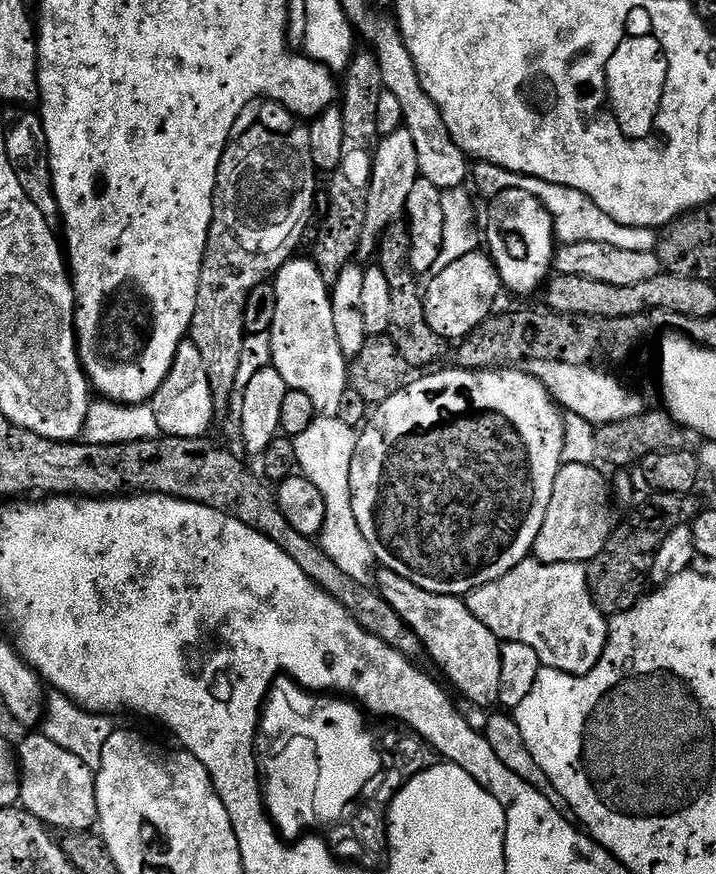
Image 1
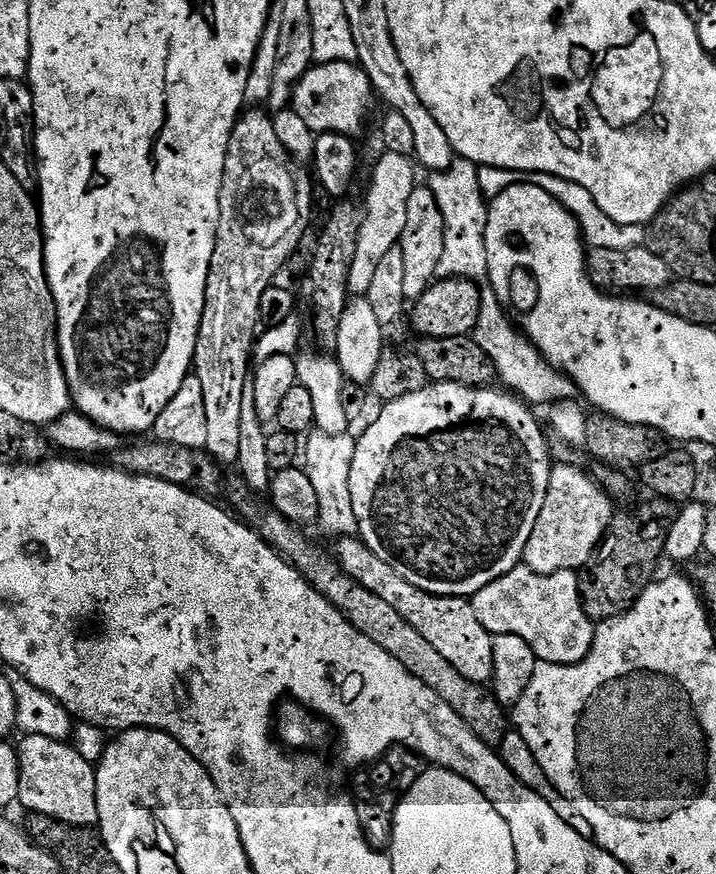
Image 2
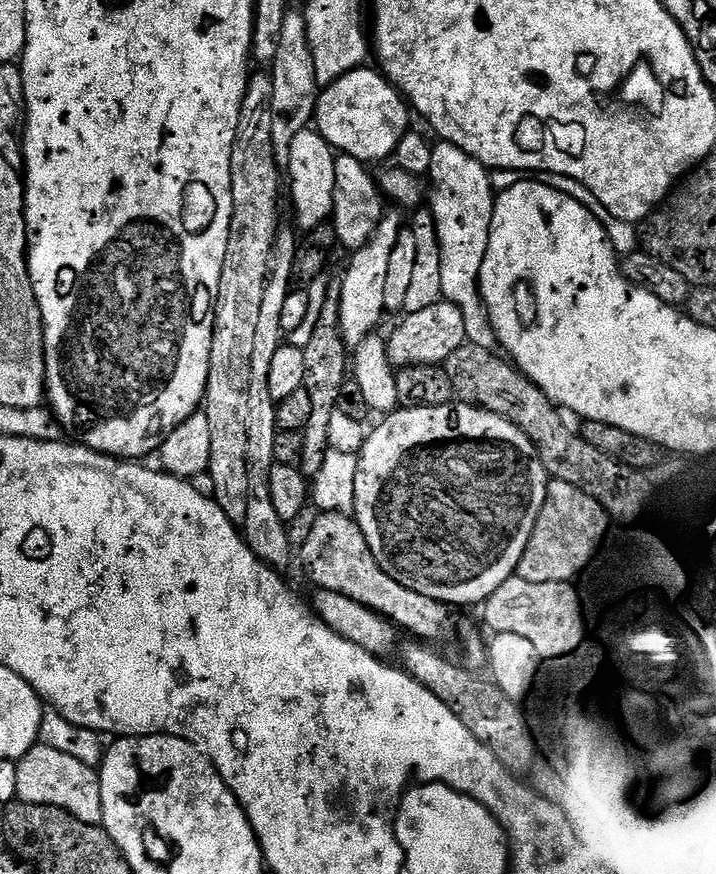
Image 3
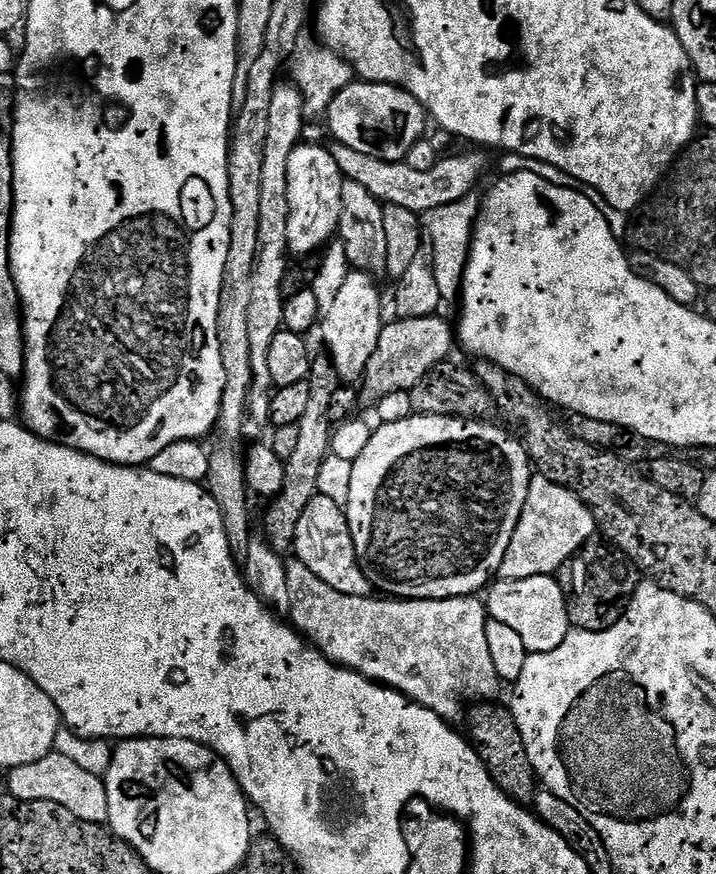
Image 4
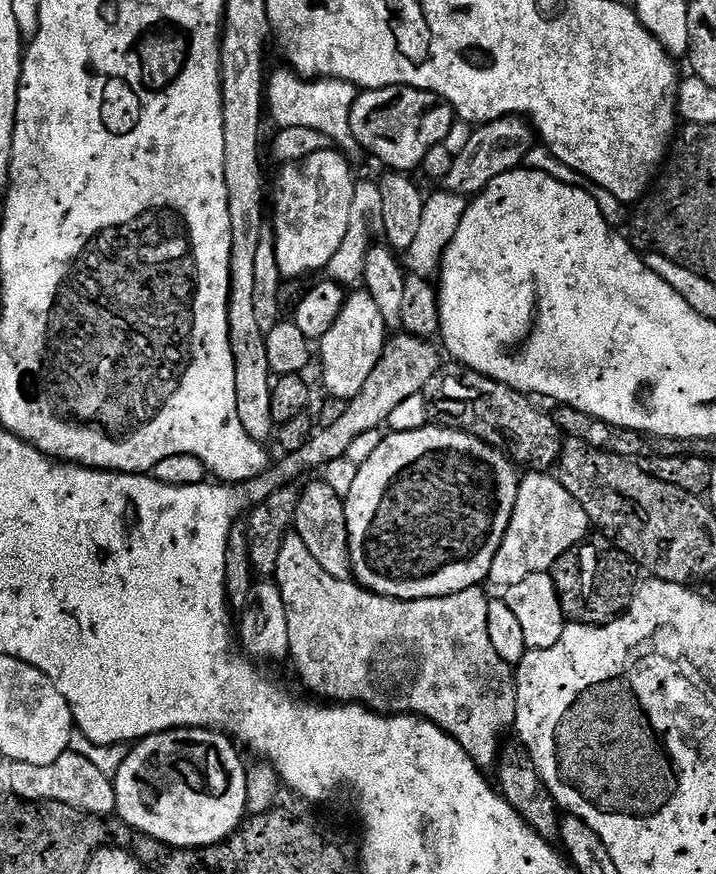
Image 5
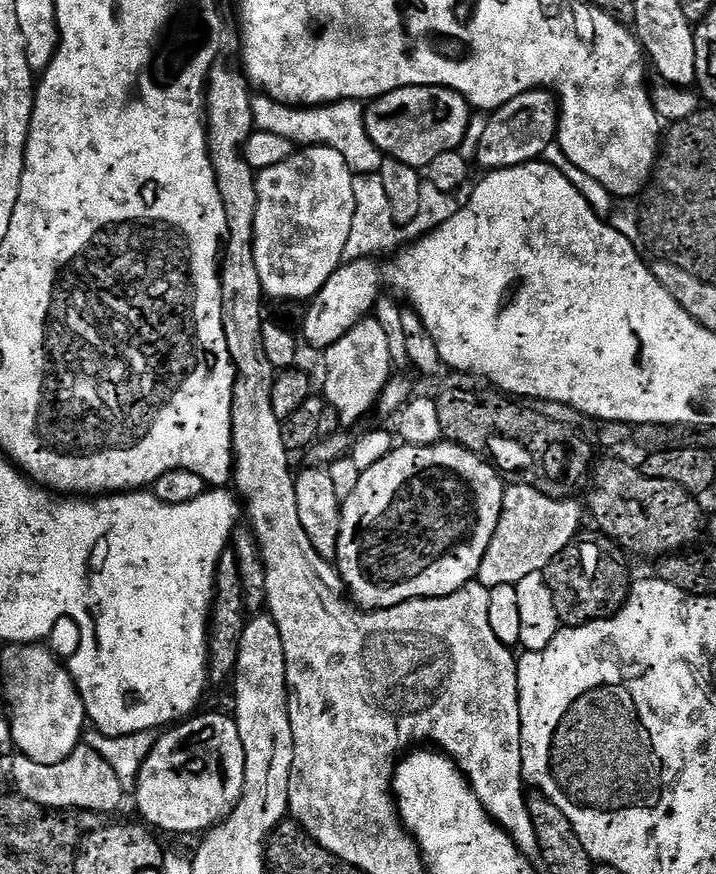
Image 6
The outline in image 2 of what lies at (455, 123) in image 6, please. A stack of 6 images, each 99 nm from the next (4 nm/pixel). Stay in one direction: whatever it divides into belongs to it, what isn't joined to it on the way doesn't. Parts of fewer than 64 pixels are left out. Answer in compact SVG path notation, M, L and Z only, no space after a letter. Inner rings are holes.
M330 62L309 68L308 73L301 78L292 92L290 108L314 133L337 132L343 136L356 138L368 120L372 100L374 101L372 83L359 64Z

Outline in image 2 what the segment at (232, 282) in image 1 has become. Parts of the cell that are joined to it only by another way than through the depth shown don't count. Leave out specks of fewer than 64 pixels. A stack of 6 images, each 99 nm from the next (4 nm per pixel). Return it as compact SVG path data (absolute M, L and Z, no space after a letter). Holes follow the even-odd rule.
M250 108L241 113L240 119L231 132L230 144L227 146L226 166L222 174L222 190L220 191L220 217L218 218L218 234L214 246L214 258L210 258L210 274L206 282L206 306L202 314L202 322L198 330L198 342L196 343L196 359L194 361L194 375L198 382L202 382L202 402L206 402L206 451L217 464L221 466L235 465L238 458L238 441L242 438L242 394L244 387L250 383L250 366L254 360L254 345L258 337L258 329L261 327L260 307L262 306L262 294L266 294L268 288L273 287L276 275L284 268L284 263L296 252L296 247L304 240L304 231L308 228L308 219L312 216L312 184L313 179L303 172L301 165L292 159L286 146L278 142L278 134L274 134L274 126L271 117L266 116L260 108Z

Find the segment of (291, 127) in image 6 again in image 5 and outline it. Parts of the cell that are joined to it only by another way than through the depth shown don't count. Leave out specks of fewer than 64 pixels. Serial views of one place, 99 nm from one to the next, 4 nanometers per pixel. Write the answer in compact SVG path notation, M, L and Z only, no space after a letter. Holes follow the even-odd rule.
M285 70L267 77L266 112L277 129L306 126L309 130L318 130L318 134L331 138L345 157L353 158L362 152L350 126L350 114L357 95L358 89L345 80L306 80L291 70Z

